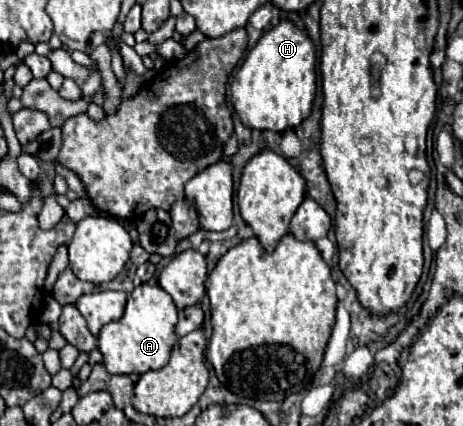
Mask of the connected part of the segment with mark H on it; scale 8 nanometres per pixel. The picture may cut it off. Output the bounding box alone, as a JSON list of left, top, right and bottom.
[230,20,316,132]

